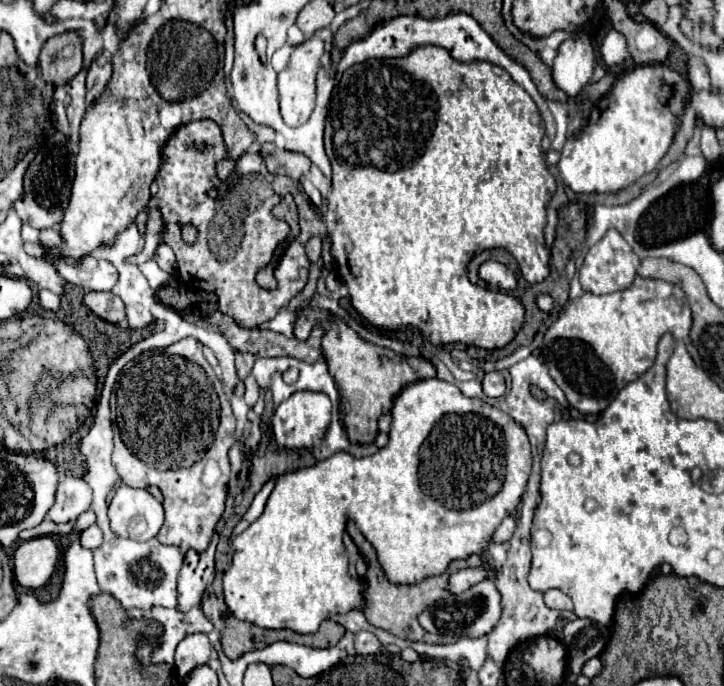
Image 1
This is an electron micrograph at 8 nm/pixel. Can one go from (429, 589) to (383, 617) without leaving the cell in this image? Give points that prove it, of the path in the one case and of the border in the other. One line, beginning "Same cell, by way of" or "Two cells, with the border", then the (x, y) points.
Same cell, by way of (408, 610)

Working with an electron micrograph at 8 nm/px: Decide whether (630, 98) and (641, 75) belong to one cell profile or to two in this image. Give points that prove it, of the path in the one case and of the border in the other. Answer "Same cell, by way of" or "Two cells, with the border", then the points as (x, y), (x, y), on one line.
Same cell, by way of (630, 87)

